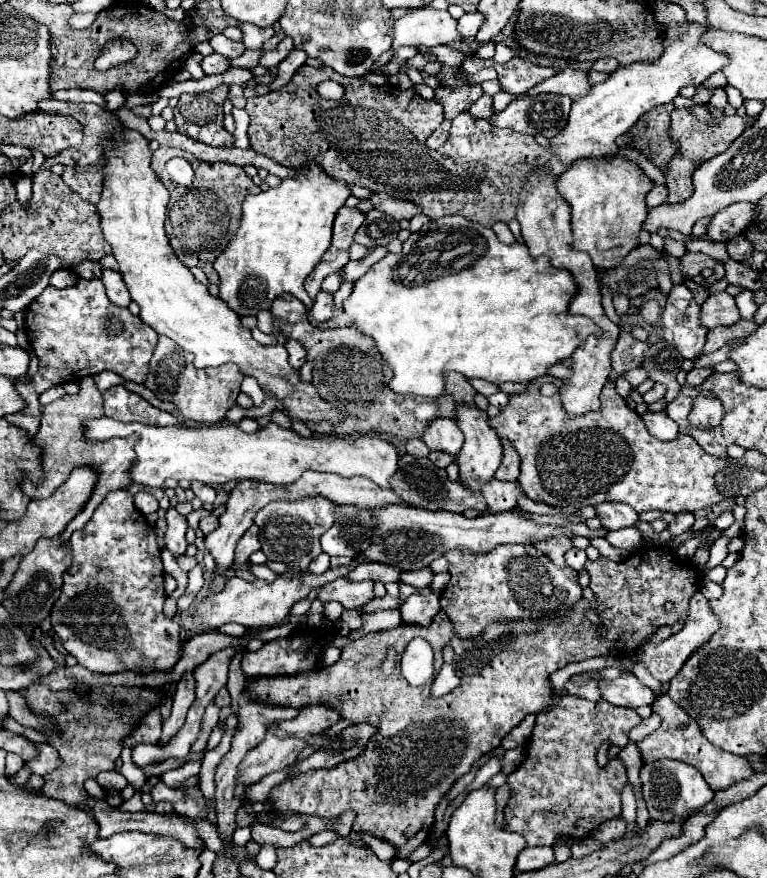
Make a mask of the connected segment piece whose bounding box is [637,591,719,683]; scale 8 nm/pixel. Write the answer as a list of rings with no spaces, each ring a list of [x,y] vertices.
[[[697,591],[697,593],[691,597],[691,603],[689,603],[689,617],[687,617],[685,627],[683,627],[679,633],[671,635],[669,639],[661,641],[659,645],[649,645],[649,643],[645,643],[645,645],[639,649],[637,657],[645,663],[645,667],[651,671],[651,675],[653,675],[655,679],[659,679],[661,683],[667,683],[667,681],[671,681],[671,679],[675,677],[675,673],[679,673],[679,669],[681,669],[683,663],[691,657],[691,653],[695,653],[699,647],[703,647],[703,643],[709,643],[711,635],[713,635],[717,629],[719,629],[719,619],[717,619],[715,613],[711,611],[709,599],[705,599],[703,593]]]

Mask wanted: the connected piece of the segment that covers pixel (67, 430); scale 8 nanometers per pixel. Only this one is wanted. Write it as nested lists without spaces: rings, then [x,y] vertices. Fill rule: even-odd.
[[[83,377],[81,379],[81,389],[79,389],[77,395],[63,395],[61,399],[43,407],[41,429],[35,435],[35,441],[41,445],[41,451],[43,451],[45,481],[37,487],[31,485],[29,481],[23,483],[23,491],[31,499],[41,499],[41,493],[53,493],[59,483],[67,481],[71,469],[75,469],[79,465],[93,465],[93,467],[97,467],[97,473],[99,473],[99,481],[97,481],[97,487],[95,487],[91,499],[87,501],[85,509],[65,527],[63,541],[67,541],[73,531],[85,527],[85,523],[91,519],[93,511],[99,507],[99,503],[105,499],[107,493],[117,491],[117,489],[127,489],[127,487],[133,485],[133,481],[129,477],[129,471],[137,462],[134,445],[138,437],[132,435],[127,438],[107,439],[105,443],[87,443],[83,439],[83,423],[87,419],[97,419],[97,417],[103,417],[103,395],[97,389],[93,377]]]

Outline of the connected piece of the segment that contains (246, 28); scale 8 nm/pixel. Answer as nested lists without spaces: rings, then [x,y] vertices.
[[[243,23],[241,31],[243,31],[243,45],[247,49],[261,49],[263,41],[273,37],[273,33],[275,33],[273,27],[255,27],[249,23]]]

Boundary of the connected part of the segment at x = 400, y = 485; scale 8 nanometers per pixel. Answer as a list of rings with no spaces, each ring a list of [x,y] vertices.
[[[403,455],[397,463],[397,473],[391,477],[391,489],[407,503],[411,503],[413,507],[421,507],[421,509],[431,509],[431,511],[457,511],[463,513],[467,509],[475,509],[479,513],[489,513],[487,511],[487,503],[483,499],[483,495],[475,495],[475,491],[471,491],[469,487],[463,487],[463,483],[459,481],[451,481],[445,473],[445,469],[433,465],[429,459],[417,459],[413,455]]]

